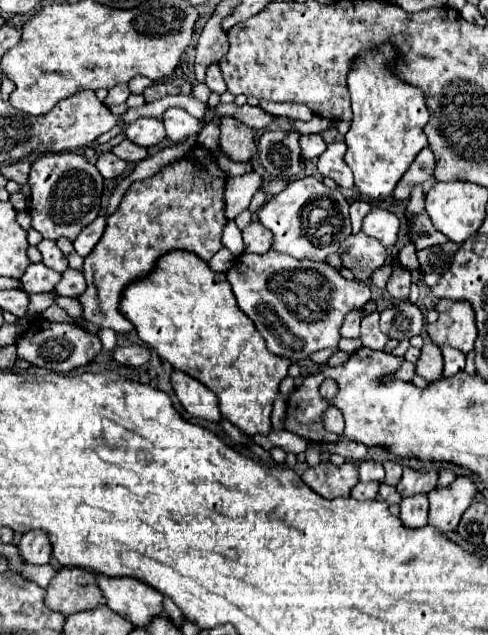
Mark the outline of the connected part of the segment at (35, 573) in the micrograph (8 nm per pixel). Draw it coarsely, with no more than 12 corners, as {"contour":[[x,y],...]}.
{"contour":[[24,560],[18,574],[46,588],[62,566],[56,562],[30,564]]}

